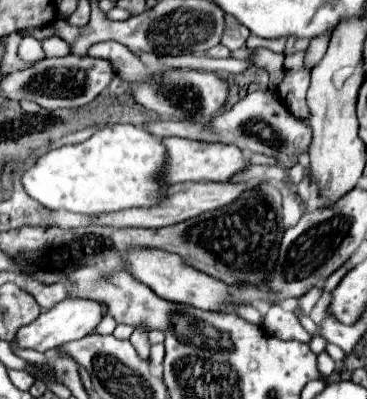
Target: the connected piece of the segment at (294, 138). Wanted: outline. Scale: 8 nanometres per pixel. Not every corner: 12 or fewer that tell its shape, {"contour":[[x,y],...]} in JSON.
{"contour":[[274,90],[248,94],[210,126],[158,120],[160,140],[234,144],[284,170],[310,148],[308,122]]}

